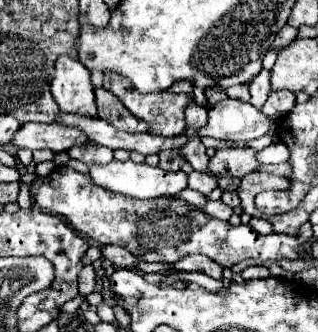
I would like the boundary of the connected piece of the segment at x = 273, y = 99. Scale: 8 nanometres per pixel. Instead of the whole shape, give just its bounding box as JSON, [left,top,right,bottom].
[262,90,296,118]

